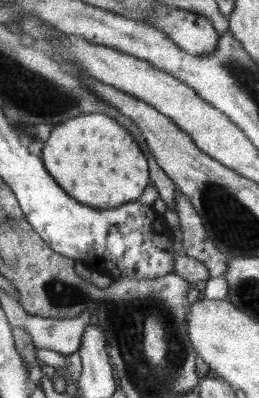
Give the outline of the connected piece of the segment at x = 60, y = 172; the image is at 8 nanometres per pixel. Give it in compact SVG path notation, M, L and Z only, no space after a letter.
M100 113L78 115L56 125L50 133L50 139L44 143L40 156L46 171L56 179L56 183L70 197L87 207L110 209L121 207L128 201L136 202L151 182L148 161L134 137L114 118Z

